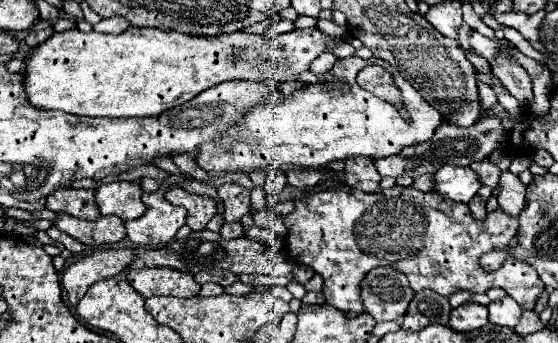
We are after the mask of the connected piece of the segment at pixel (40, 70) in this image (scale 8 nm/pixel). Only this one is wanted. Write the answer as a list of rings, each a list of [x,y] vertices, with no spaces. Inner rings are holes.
[[[130,26],[122,34],[98,34],[80,32],[78,28],[54,34],[42,46],[28,54],[26,62],[26,94],[36,108],[62,110],[78,116],[158,116],[178,104],[184,104],[198,96],[200,92],[230,80],[254,80],[266,82],[274,78],[276,82],[294,82],[298,74],[310,68],[312,60],[322,52],[336,48],[338,44],[350,44],[352,36],[328,36],[318,28],[292,30],[278,38],[266,38],[264,34],[230,32],[218,36],[190,36],[180,32],[164,32],[156,28],[134,28]]]

